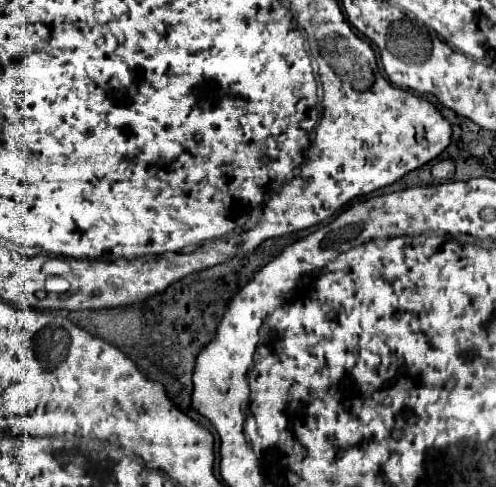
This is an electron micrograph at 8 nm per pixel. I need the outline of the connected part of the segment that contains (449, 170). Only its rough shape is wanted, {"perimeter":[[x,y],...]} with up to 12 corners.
{"perimeter":[[437,161],[431,167],[435,181],[455,175],[453,161]]}

